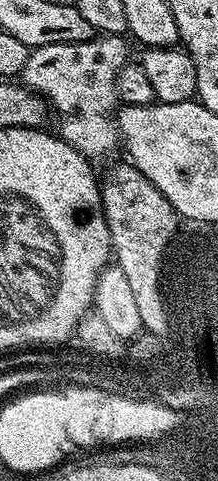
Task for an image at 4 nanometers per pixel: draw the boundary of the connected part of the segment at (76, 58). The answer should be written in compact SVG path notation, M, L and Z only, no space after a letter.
M105 34L74 44L46 44L35 47L26 60L23 85L46 99L54 114L60 117L60 138L90 160L104 158L118 146L112 113L118 106L116 77L130 61L124 40L119 34Z

